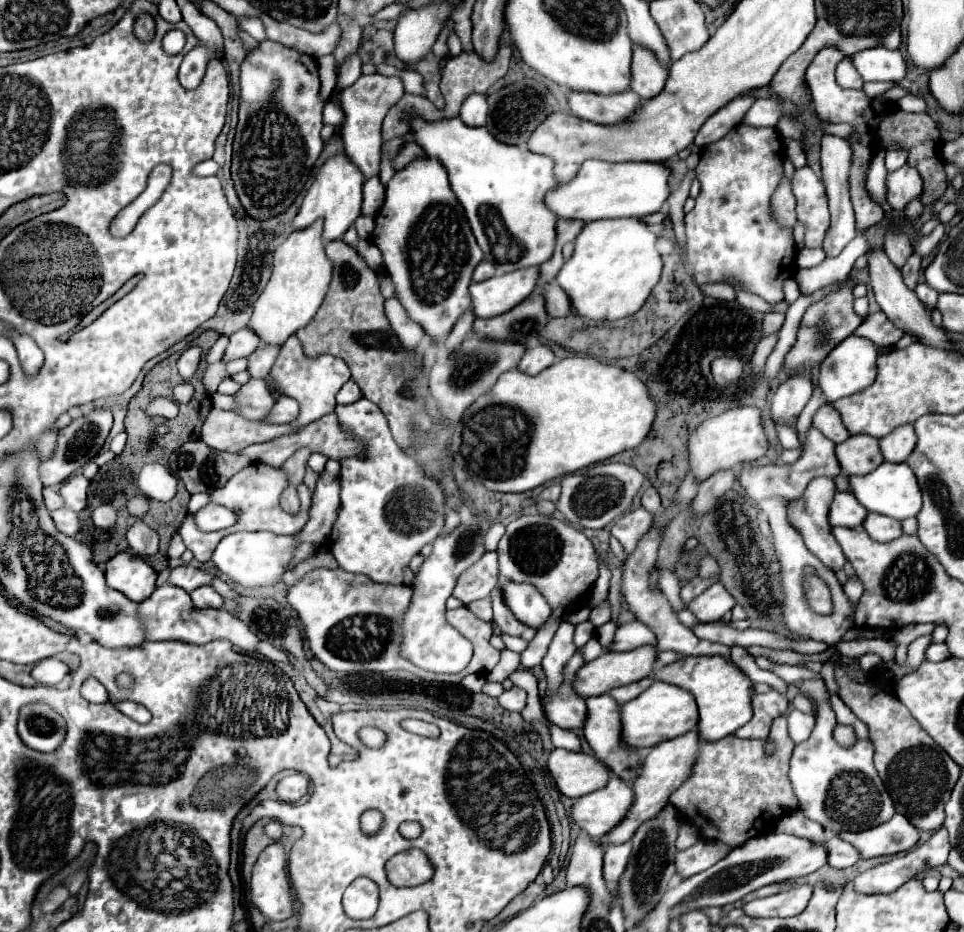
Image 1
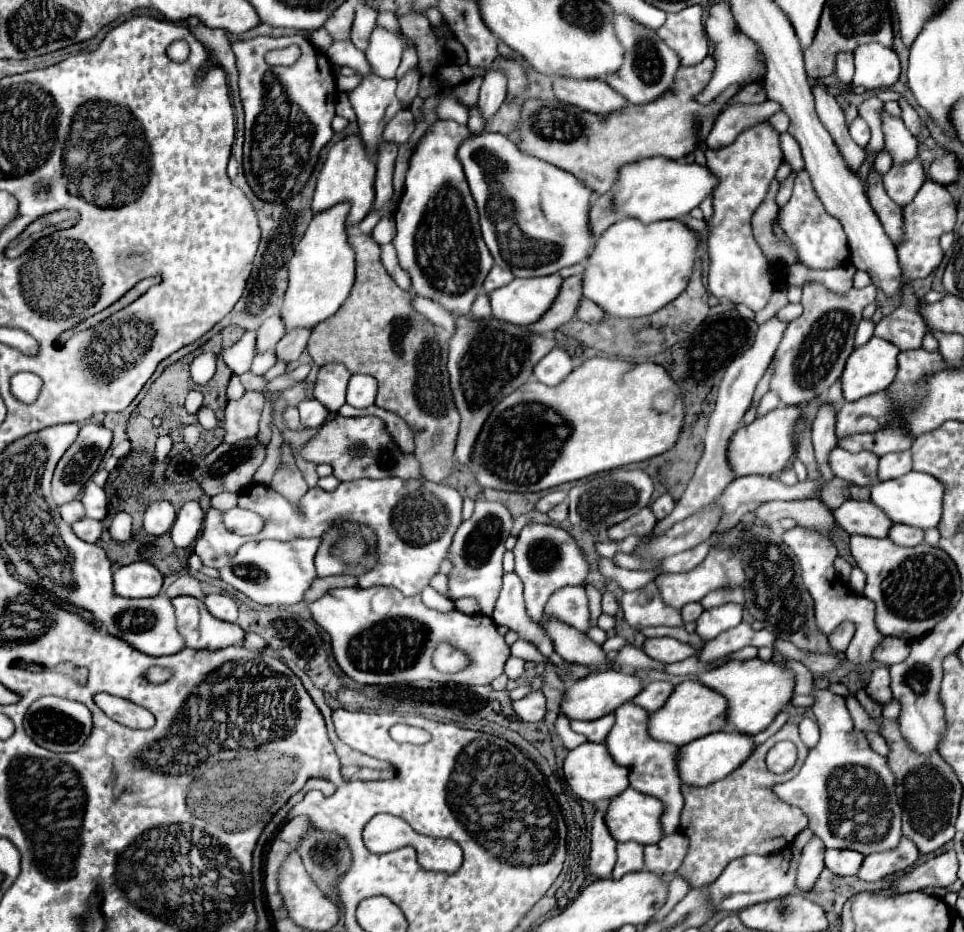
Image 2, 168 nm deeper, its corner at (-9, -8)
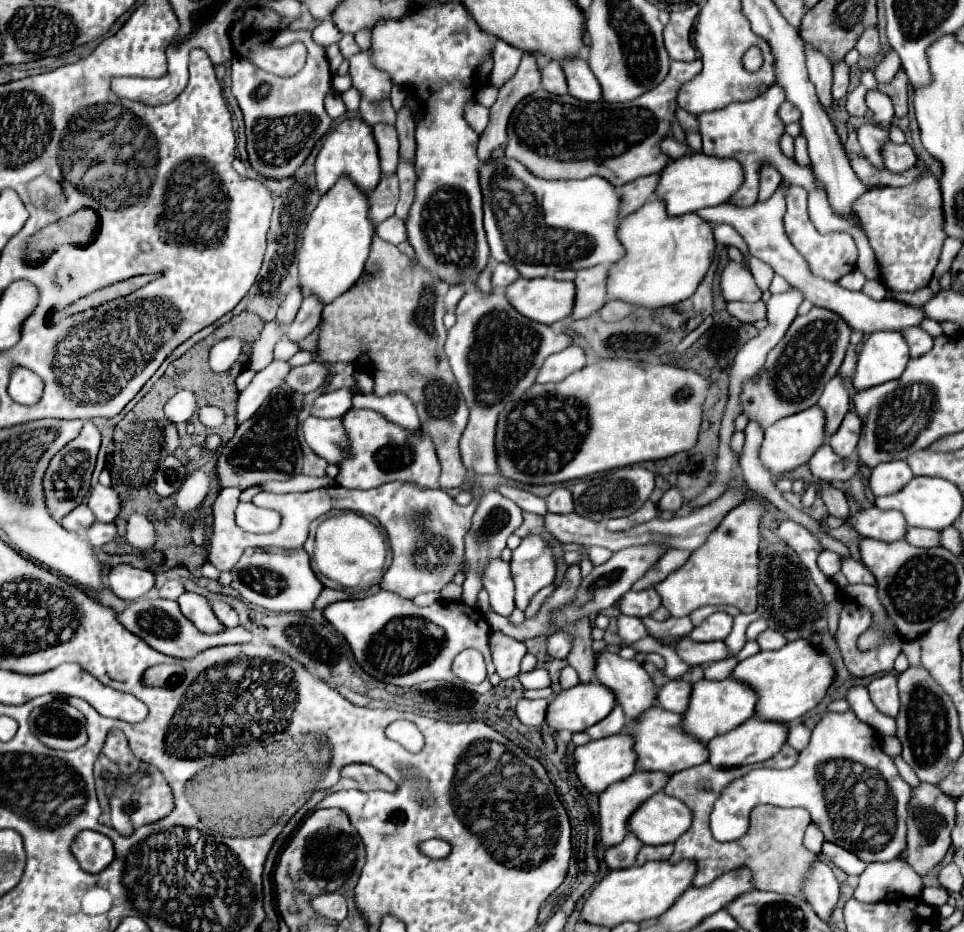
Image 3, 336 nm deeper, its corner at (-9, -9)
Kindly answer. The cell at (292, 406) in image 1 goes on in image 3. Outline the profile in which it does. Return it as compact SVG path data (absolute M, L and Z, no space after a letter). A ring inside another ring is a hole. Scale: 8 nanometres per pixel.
M341 387L337 391L331 393L323 393L315 403L313 403L313 411L311 415L315 417L343 417L353 403L357 389L355 387Z

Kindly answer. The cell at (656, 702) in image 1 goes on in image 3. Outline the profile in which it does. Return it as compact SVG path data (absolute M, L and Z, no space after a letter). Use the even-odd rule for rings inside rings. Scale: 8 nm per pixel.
M733 677L723 679L723 681L701 679L693 685L691 703L683 715L683 729L687 729L687 733L695 735L699 741L703 739L703 743L709 743L713 737L725 735L731 729L745 723L749 717L753 717L757 699L759 699L759 695L749 685L745 685L743 681L737 681Z

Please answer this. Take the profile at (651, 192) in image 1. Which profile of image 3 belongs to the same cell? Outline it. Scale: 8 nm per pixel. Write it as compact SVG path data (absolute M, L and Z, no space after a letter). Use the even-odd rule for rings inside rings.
M693 153L669 163L661 171L661 179L655 195L667 203L669 215L685 215L703 207L727 203L743 185L743 167L735 159L709 157L705 153Z

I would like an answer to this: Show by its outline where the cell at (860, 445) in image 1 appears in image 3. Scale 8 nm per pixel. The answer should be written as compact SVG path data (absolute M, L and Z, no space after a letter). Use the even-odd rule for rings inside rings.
M823 445L815 451L815 455L809 459L807 467L811 469L811 475L815 479L823 479L827 483L835 481L847 481L859 471L859 463L855 459L841 459L833 453L829 445Z

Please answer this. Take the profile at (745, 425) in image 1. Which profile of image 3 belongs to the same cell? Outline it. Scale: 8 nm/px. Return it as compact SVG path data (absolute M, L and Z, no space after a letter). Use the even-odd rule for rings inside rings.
M809 407L795 415L789 415L765 431L763 447L761 447L761 461L775 473L783 475L801 465L805 465L813 451L825 443L825 415L821 407Z

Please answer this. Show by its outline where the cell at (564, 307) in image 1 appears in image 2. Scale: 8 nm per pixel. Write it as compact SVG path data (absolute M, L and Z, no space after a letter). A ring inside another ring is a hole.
M583 298L583 300L579 302L579 308L577 308L577 312L575 312L575 318L581 320L581 322L587 322L587 324L599 322L603 316L605 316L603 310L601 310L599 306L595 306L595 302L591 302L591 300L587 300L587 298Z

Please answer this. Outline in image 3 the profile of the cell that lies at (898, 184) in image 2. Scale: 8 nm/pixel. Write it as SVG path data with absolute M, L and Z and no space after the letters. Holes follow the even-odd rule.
M891 139L883 143L883 147L881 147L881 157L883 157L883 165L885 165L889 171L893 171L893 173L907 171L907 169L911 169L911 167L915 165L915 161L917 161L913 149L911 149L907 143L897 145L897 143L893 143Z

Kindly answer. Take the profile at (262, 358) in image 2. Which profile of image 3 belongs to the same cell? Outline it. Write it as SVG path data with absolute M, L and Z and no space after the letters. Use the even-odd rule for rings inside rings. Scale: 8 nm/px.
M283 337L277 345L275 345L275 359L291 359L295 353L299 351L299 343Z

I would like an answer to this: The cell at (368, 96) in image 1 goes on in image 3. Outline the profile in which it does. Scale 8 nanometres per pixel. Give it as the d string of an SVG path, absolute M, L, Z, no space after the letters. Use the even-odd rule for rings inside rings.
M371 49L359 51L349 59L349 75L353 79L353 87L371 101L381 101L391 93L391 77L375 67L371 59Z

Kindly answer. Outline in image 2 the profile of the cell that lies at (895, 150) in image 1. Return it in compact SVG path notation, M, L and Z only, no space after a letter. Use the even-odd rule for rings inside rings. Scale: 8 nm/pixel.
M887 112L883 114L883 134L885 134L885 150L891 154L893 164L909 162L917 158L917 138L907 132L901 118L893 118Z

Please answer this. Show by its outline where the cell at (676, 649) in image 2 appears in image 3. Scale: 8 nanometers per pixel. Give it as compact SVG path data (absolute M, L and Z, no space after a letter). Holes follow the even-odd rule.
M689 637L683 639L675 651L679 653L679 657L689 663L689 665L709 665L721 659L731 657L731 651L727 649L727 645L723 641L711 641L711 643L695 643Z

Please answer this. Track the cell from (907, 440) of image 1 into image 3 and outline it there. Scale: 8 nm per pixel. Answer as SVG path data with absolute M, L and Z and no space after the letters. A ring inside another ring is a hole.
M891 461L891 463L881 463L871 471L869 487L875 497L883 497L901 491L911 479L913 473L905 461Z

